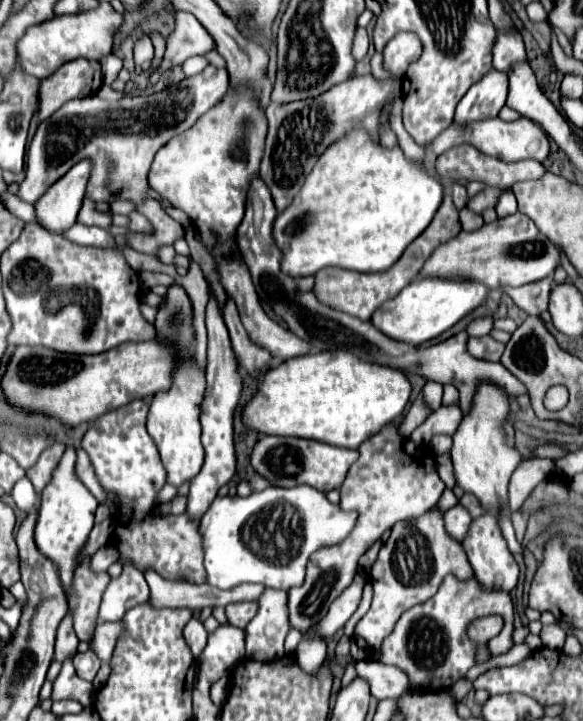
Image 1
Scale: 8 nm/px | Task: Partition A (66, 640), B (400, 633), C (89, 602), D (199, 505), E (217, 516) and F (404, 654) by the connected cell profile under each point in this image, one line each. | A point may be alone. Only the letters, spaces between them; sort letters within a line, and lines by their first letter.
A
B F
C
D
E

